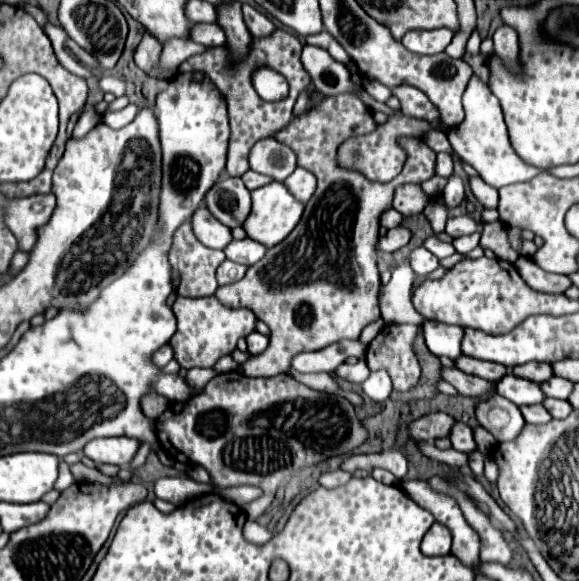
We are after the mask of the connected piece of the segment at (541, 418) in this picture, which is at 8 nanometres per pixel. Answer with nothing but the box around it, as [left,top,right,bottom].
[520,404,552,424]

